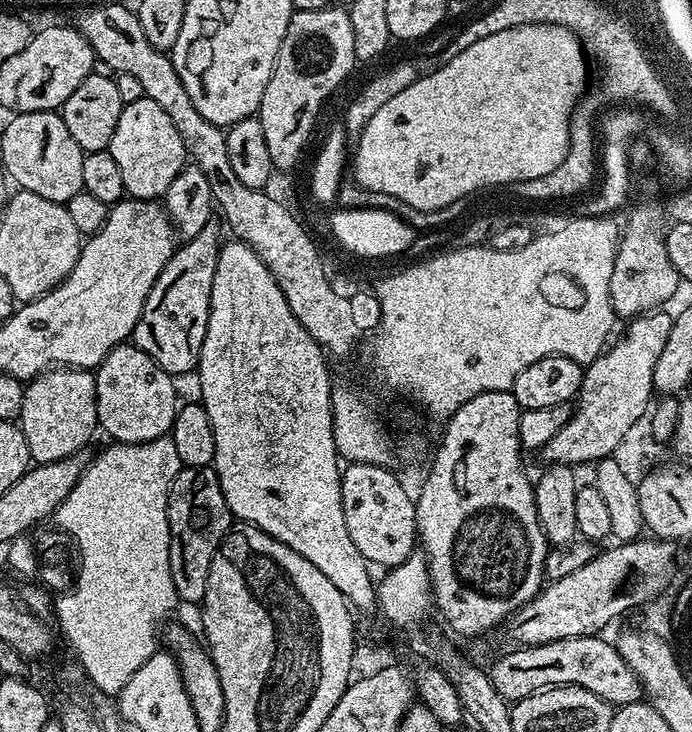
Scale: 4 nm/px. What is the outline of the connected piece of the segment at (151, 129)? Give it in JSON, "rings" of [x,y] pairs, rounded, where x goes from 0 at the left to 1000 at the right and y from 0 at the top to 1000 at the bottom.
{"rings":[[[217,133],[199,134],[199,139],[181,142],[176,156],[171,156],[171,172],[165,189],[159,189],[155,208],[162,212],[176,236],[176,254],[181,264],[194,273],[230,275],[240,265],[246,249],[269,227],[269,209],[251,167],[228,139]]]}

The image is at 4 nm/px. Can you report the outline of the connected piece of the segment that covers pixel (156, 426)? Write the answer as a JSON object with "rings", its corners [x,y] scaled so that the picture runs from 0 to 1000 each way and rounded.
{"rings":[[[181,467],[173,470],[136,505],[139,515],[139,577],[146,592],[152,590],[158,602],[171,607],[204,607],[223,604],[228,598],[244,594],[249,578],[254,570],[257,545],[254,546],[256,520],[217,484],[211,484],[195,470]]]}

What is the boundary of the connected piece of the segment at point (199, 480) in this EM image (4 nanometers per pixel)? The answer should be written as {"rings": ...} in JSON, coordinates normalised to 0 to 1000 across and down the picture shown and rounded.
{"rings":[[[262,638],[243,665],[243,712],[246,713],[246,790],[251,790],[256,821],[288,827],[298,811],[303,768],[338,716],[327,691],[311,638]]]}

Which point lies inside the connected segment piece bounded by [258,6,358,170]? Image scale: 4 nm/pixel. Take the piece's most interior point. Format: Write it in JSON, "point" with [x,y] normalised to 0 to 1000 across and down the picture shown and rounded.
{"point":[458,74]}

